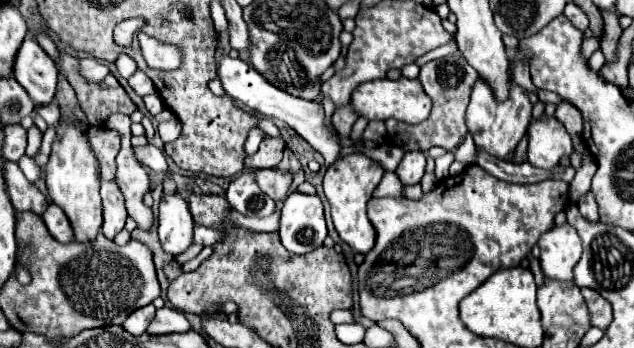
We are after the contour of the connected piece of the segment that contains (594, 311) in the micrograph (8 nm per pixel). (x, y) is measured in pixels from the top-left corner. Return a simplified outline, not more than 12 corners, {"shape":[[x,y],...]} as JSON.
{"shape":[[582,289],[592,325],[606,329],[612,307],[600,293]]}

